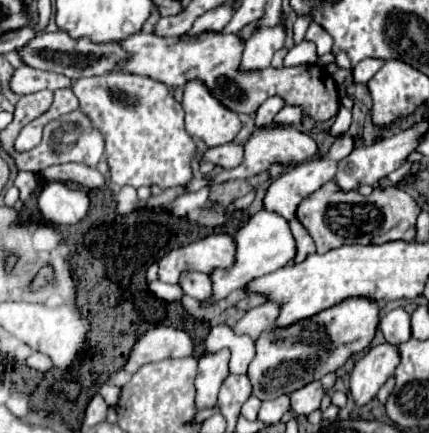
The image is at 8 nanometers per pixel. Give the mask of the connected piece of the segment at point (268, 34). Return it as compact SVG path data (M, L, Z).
M280 17L280 23L274 27L258 27L252 37L246 41L242 55L242 69L262 69L268 67L272 55L284 47L286 39L286 17Z

